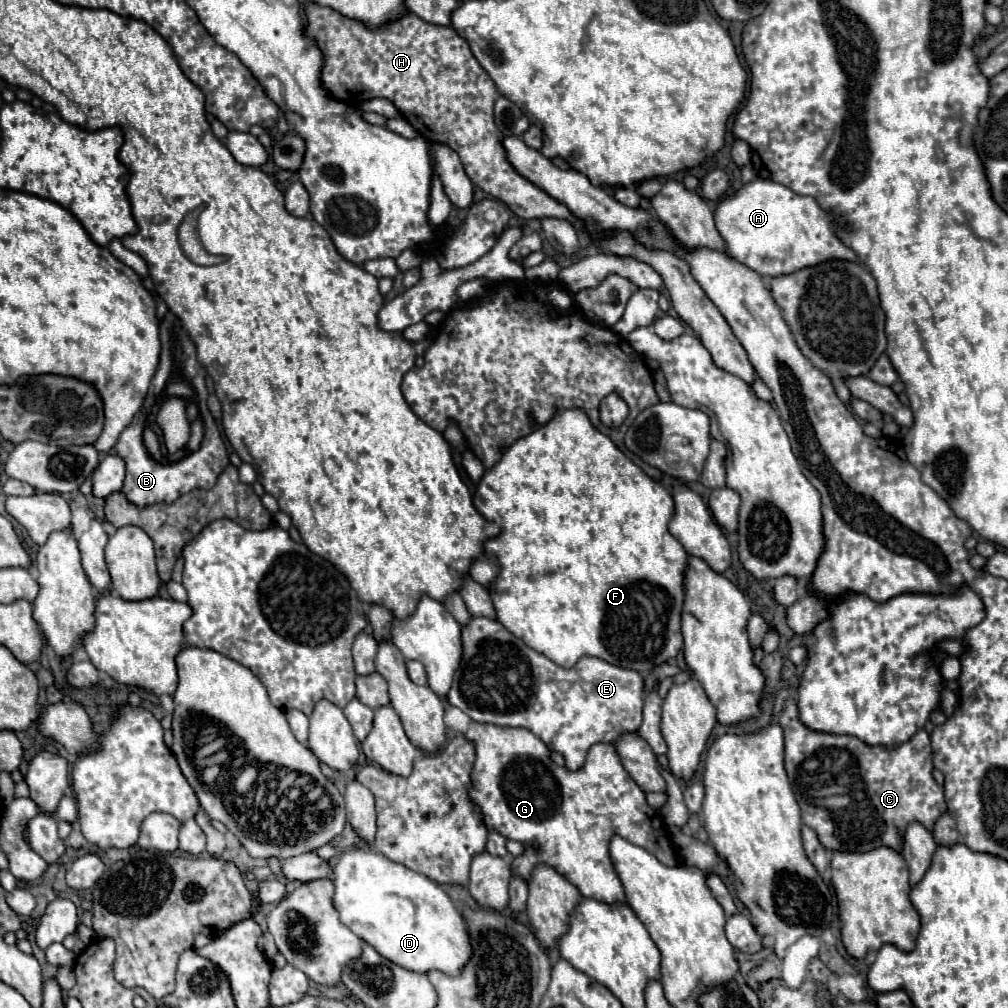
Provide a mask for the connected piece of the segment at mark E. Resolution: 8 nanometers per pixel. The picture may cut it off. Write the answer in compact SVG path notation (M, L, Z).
M470 617L470 621L466 625L462 625L462 663L458 665L458 669L454 671L454 679L452 679L452 687L446 695L446 701L448 705L452 707L458 707L460 711L464 711L472 721L476 723L492 723L492 725L508 725L508 727L528 727L534 735L538 735L550 749L558 751L564 755L566 759L566 767L576 771L582 767L584 763L584 757L586 757L586 751L594 745L594 743L602 743L604 739L610 739L616 741L620 733L624 731L638 731L640 723L642 723L642 707L644 707L644 675L638 673L638 671L630 671L630 669L622 669L622 667L616 667L616 665L610 665L598 657L582 657L572 669L564 669L560 665L556 665L554 661L550 661L548 657L540 655L538 651L534 651L532 647L528 647L522 639L514 637L510 631L504 629L504 625L496 619L488 619L488 617Z

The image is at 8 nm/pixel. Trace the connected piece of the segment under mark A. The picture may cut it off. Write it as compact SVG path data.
M754 179L750 183L744 183L732 197L722 197L716 205L714 211L714 221L716 229L726 241L726 253L732 259L738 259L740 263L748 265L750 269L758 271L764 277L776 277L776 275L786 275L794 273L802 267L808 265L818 265L828 259L846 259L846 261L856 261L854 251L850 251L834 233L834 217L820 209L814 197L798 195L790 191L788 187L774 183L770 179Z

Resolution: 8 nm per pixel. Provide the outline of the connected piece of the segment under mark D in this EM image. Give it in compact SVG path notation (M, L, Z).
M354 847L342 853L338 863L332 867L332 873L334 873L332 903L334 903L334 909L338 911L338 917L350 931L354 931L368 945L372 945L382 957L416 973L428 973L432 969L438 969L448 975L458 975L460 969L468 963L470 937L466 931L466 921L462 913L454 907L450 897L426 875L390 861L378 851L360 849L360 847Z

